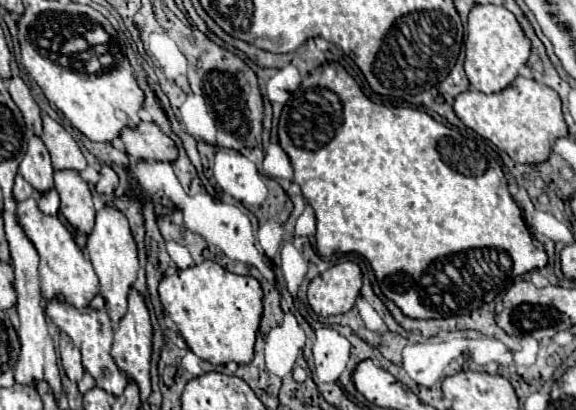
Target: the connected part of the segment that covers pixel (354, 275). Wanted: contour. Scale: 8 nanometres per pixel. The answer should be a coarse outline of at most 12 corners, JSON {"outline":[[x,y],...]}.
{"outline":[[342,262],[308,286],[318,316],[348,312],[362,288],[356,262]]}

